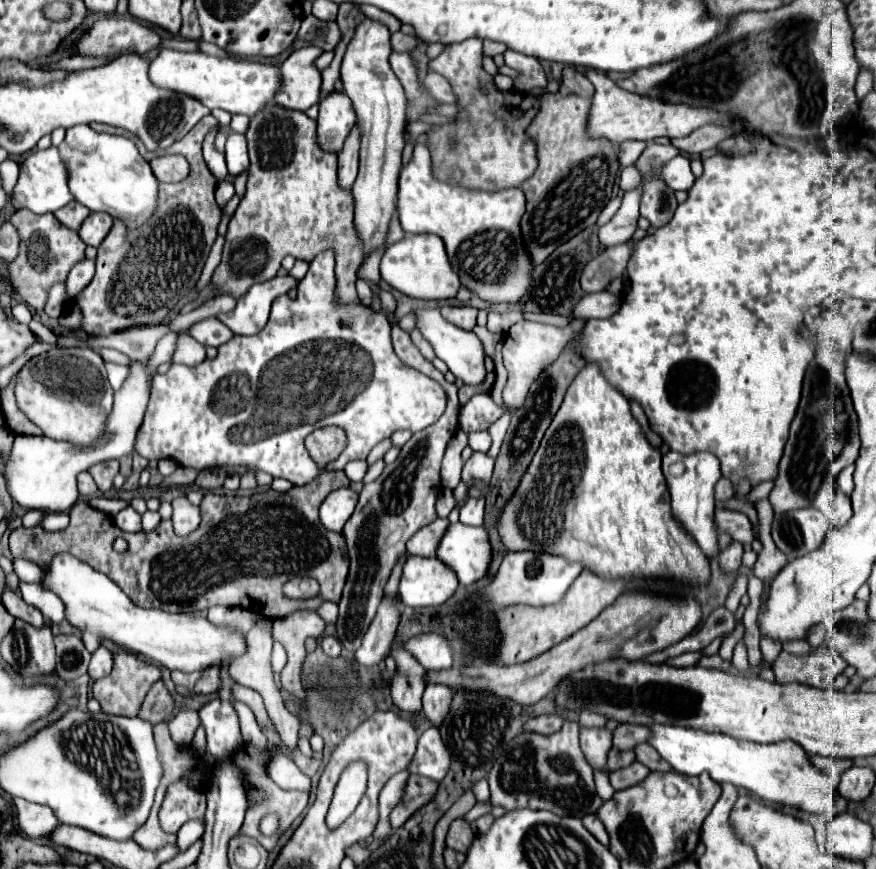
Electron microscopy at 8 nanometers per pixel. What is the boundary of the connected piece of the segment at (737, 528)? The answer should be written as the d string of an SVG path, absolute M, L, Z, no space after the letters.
M716 510L716 524L718 524L718 530L728 532L732 540L738 540L742 544L752 544L754 540L754 526L750 518L742 512Z

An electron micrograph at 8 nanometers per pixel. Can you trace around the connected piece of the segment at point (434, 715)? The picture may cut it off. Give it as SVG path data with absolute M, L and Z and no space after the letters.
M428 684L426 686L424 698L422 698L424 714L436 728L440 728L440 724L448 716L450 702L452 702L452 692L448 692L448 688L444 688L442 684Z

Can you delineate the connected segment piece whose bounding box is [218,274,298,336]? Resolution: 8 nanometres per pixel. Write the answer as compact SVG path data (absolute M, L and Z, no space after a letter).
M290 274L276 276L268 282L256 284L238 300L238 304L232 312L220 314L218 318L234 334L244 334L244 336L256 334L268 322L268 312L270 312L272 300L280 294L286 294L288 290L292 290L296 286L298 286L298 280L296 278L292 280Z

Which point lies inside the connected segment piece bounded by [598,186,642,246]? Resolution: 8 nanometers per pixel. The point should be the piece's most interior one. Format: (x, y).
(621, 228)

